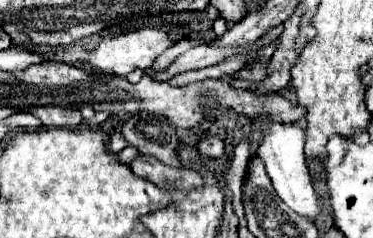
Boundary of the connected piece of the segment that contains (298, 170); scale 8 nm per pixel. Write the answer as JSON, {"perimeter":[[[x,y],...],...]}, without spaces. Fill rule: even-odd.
{"perimeter":[[[254,121],[254,125],[262,127],[262,141],[258,145],[256,155],[264,161],[266,171],[272,179],[272,185],[280,199],[296,213],[306,215],[310,219],[316,219],[320,213],[318,201],[316,201],[316,191],[312,187],[312,177],[308,173],[306,161],[304,161],[304,143],[306,135],[300,127],[288,125],[288,123],[268,123],[268,121]]]}

